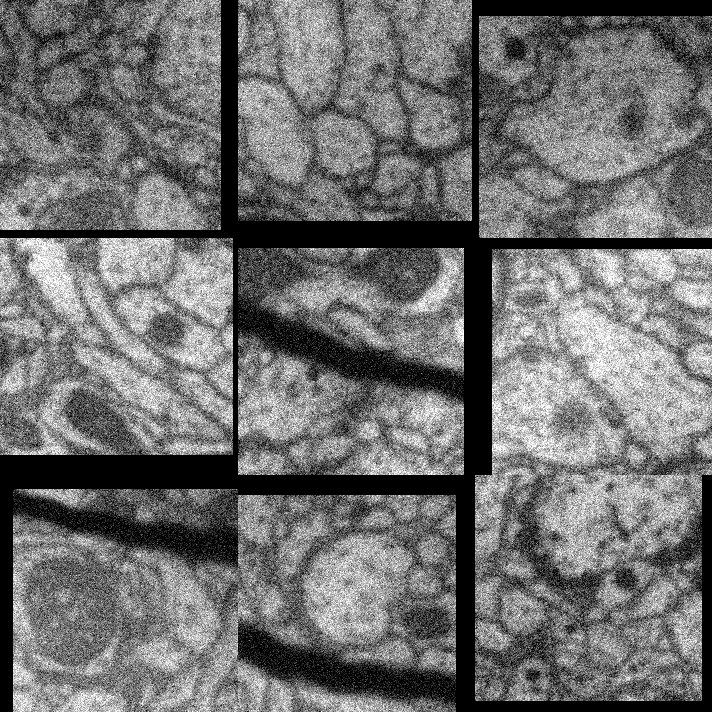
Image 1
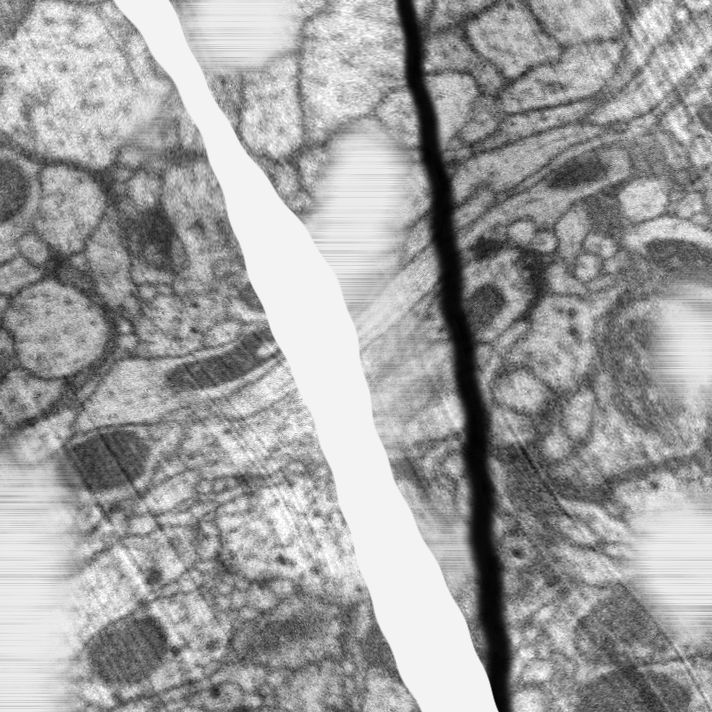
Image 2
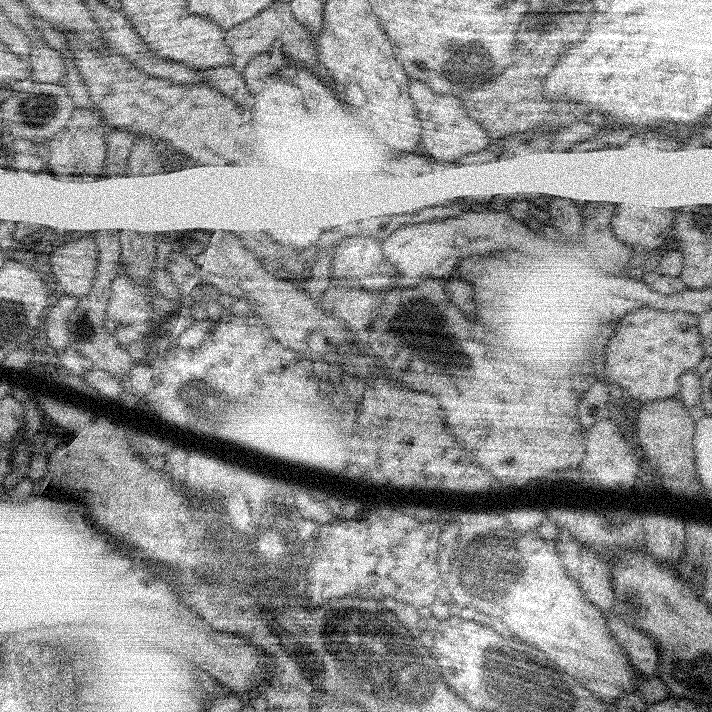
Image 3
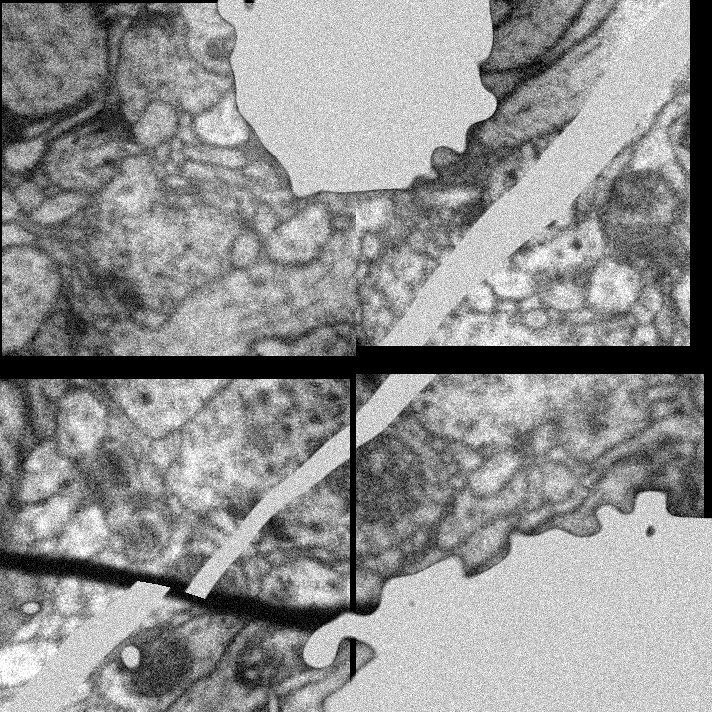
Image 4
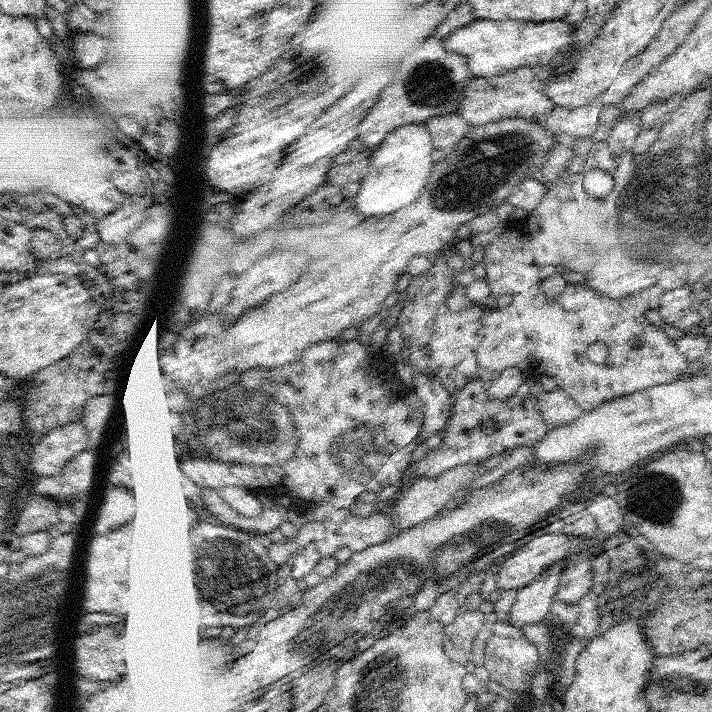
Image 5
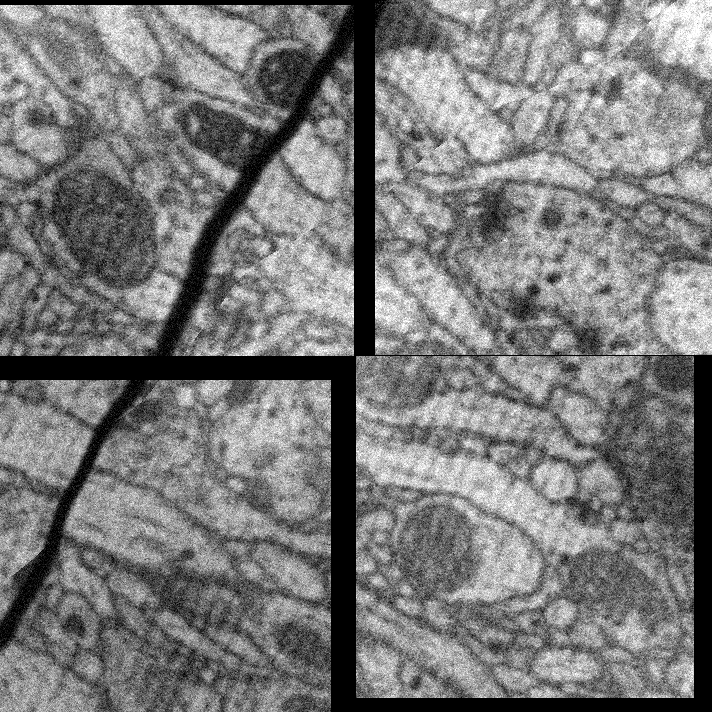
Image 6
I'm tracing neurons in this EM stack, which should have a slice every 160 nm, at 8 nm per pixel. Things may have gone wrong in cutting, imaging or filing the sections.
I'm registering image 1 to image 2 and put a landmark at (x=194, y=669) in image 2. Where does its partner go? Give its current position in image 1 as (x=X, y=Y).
(x=509, y=441)

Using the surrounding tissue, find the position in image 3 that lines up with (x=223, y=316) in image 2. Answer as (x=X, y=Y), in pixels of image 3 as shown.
(x=472, y=286)

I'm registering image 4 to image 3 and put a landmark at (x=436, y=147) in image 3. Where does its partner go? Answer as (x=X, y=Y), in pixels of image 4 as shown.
(x=247, y=134)

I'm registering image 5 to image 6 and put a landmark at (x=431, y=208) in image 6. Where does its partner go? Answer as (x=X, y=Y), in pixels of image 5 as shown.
(x=237, y=226)

